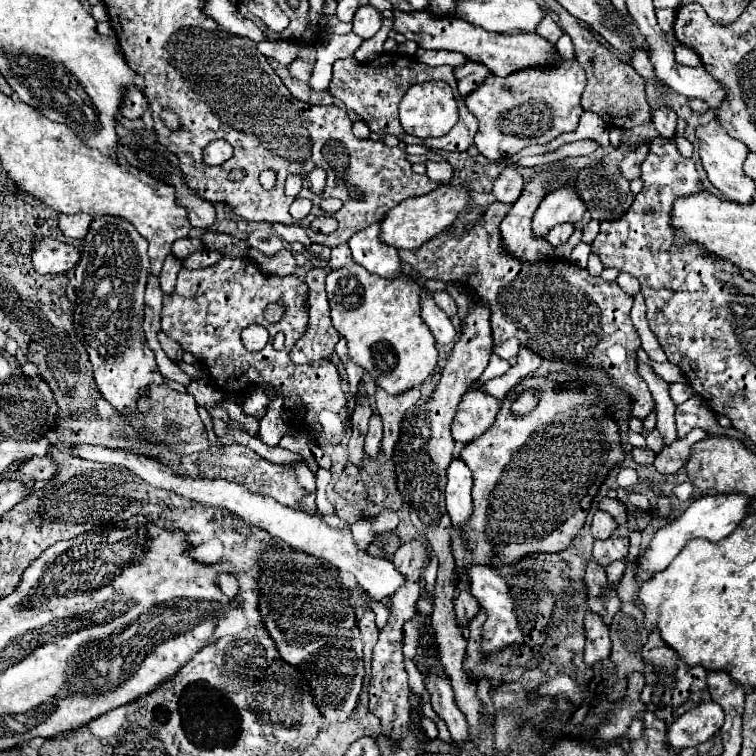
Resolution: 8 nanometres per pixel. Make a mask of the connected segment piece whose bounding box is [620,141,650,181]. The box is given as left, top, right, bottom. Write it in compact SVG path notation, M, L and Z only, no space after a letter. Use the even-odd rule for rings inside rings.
M650 141L638 145L634 151L630 151L630 153L622 159L620 169L622 169L622 173L626 173L626 179L632 181L632 179L640 177L640 163L646 159L648 151L650 151Z

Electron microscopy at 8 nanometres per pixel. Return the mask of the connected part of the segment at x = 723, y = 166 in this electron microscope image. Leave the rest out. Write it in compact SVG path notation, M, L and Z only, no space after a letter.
M712 119L704 125L696 127L696 137L698 137L698 153L702 167L710 179L710 183L730 201L736 203L750 203L754 195L754 181L744 175L742 165L744 165L744 143L738 139L732 139L726 129L718 123L718 119Z

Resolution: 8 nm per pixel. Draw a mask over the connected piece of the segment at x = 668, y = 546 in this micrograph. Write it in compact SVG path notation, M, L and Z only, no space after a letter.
M710 495L710 497L700 497L696 501L690 503L690 507L672 523L664 525L662 529L658 529L648 545L648 549L634 561L636 571L644 571L648 575L654 575L658 571L664 571L672 559L682 551L682 547L690 541L690 539L708 539L708 541L718 541L726 535L730 535L730 531L734 531L734 527L740 525L740 521L746 517L748 513L748 505L750 499L746 495Z

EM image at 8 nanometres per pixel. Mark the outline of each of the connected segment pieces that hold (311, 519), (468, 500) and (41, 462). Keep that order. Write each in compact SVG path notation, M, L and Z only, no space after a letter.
M112 449L112 465L126 467L128 471L138 475L144 483L148 483L152 487L174 491L176 495L192 499L192 501L196 501L196 503L200 503L204 507L226 509L226 511L234 513L236 517L240 517L242 521L246 521L248 525L264 529L274 539L284 541L290 547L296 547L296 549L300 549L304 553L310 553L310 555L314 555L318 559L328 559L340 571L352 573L356 577L356 581L360 583L360 587L376 603L382 601L384 597L392 595L404 583L402 575L398 571L394 571L392 561L376 559L372 555L366 555L364 549L358 549L350 529L330 527L320 517L308 515L308 513L298 511L298 509L290 509L290 507L278 503L272 497L262 497L262 495L250 493L244 485L238 485L238 483L232 483L232 481L224 481L224 479L190 479L190 477L180 477L168 465L162 465L162 463L158 463L154 459L146 459L146 457L138 455L138 453L132 453L132 451L126 451L126 449Z
M454 459L448 467L446 477L448 477L446 489L444 489L446 509L452 519L452 525L460 527L472 515L472 497L470 497L472 471L466 467L466 463L462 463L460 459Z
M50 455L42 457L42 459L34 457L26 463L20 463L18 469L12 475L8 475L8 479L14 479L14 481L22 483L26 489L30 489L36 481L42 481L42 479L48 481L50 475L54 475L54 469L56 467L54 467L54 461L50 459Z

